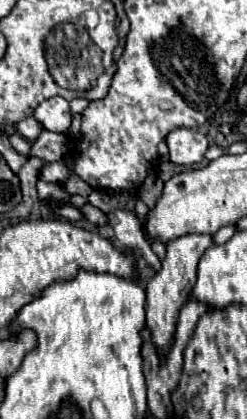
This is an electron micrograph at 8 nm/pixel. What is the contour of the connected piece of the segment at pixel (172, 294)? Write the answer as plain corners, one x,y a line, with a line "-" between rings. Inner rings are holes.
187,233
167,243
167,255
161,261
161,271
157,271
151,281
147,283
147,325
153,335
153,343
167,351
167,347
173,343
173,331
179,317
181,307
185,305
185,299
189,299
189,293
197,279
197,263
201,255
213,247
213,235
201,235
201,233

